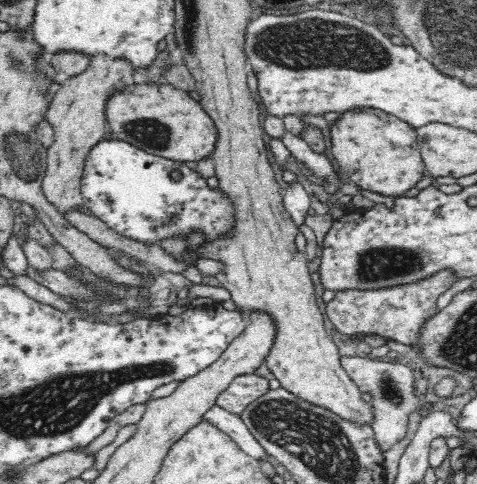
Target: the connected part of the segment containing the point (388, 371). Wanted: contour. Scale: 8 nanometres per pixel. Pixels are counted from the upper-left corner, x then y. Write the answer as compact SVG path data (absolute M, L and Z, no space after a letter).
M340 356L341 365L348 376L358 385L359 391L371 395L374 418L371 424L374 438L382 452L390 450L406 434L408 416L423 402L414 395L415 380L412 370L404 361L387 362L370 356Z

